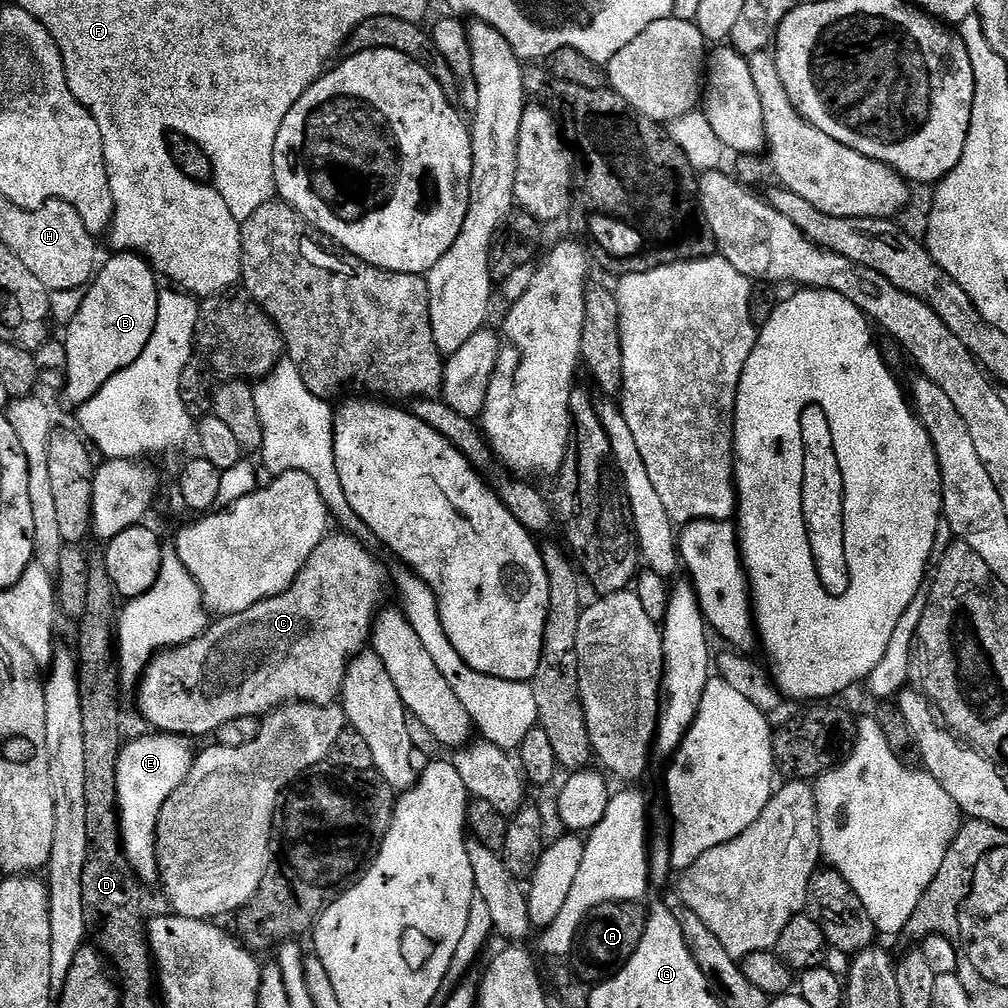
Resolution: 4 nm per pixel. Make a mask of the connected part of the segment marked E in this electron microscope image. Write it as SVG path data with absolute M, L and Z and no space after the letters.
M148 734L123 745L116 767L118 778L117 809L120 814L120 842L124 857L136 874L137 880L155 881L156 871L156 826L162 806L182 786L192 768L194 751L187 739L171 734Z

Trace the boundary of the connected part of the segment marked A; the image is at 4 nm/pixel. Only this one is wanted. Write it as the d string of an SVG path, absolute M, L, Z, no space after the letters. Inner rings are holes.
M610 903L593 909L573 942L571 960L575 975L585 982L611 980L623 968L624 963L638 950L642 934L646 930L649 909L644 904Z

